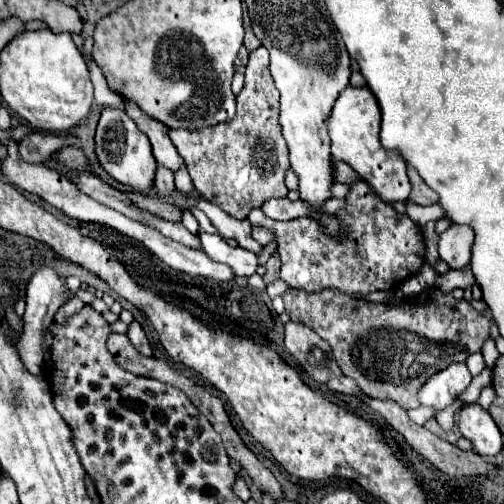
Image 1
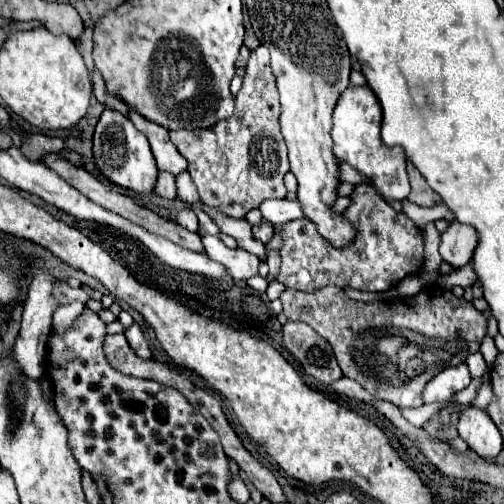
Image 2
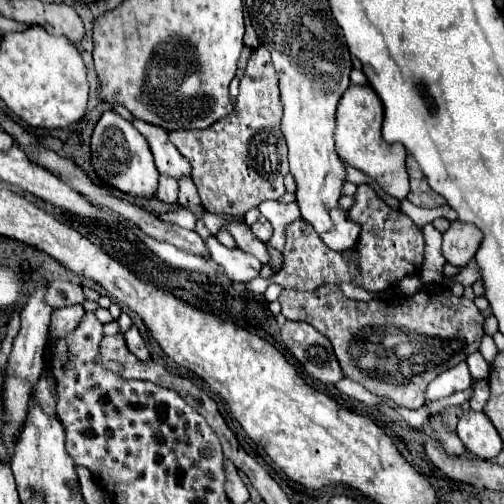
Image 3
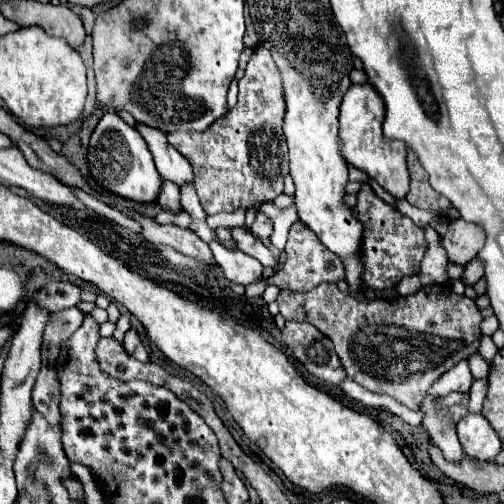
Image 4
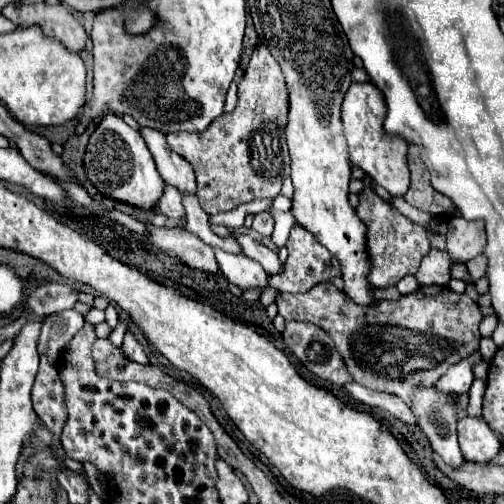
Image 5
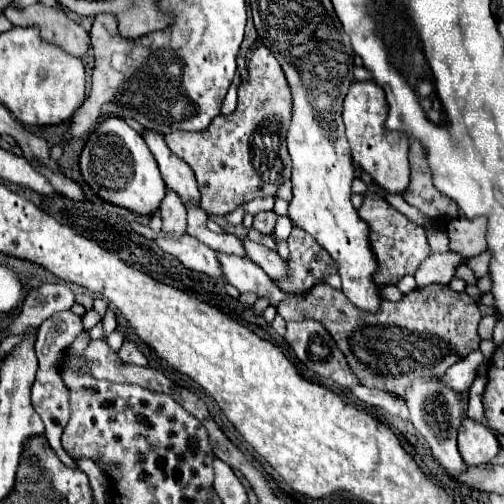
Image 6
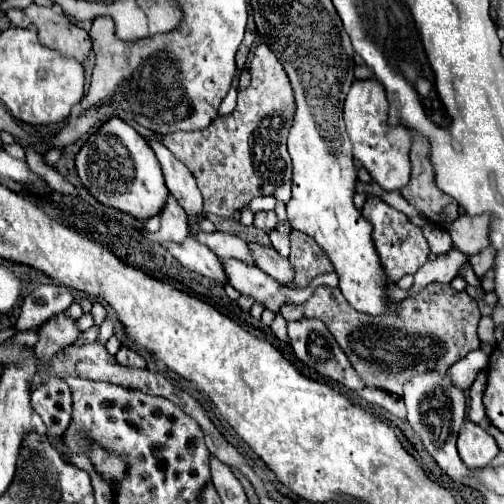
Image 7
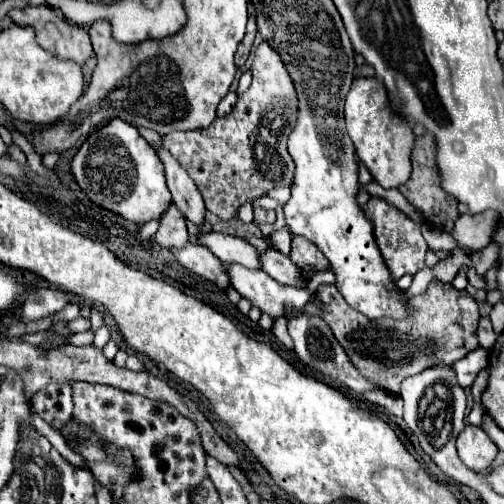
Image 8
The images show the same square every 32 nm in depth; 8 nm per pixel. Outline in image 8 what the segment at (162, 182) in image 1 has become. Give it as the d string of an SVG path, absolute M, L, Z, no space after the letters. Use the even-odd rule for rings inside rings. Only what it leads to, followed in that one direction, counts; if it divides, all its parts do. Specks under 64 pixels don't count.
M170 204L164 216L160 218L160 228L152 237L153 242L158 242L160 246L174 244L174 248L182 248L188 242L188 228L186 228L186 218L184 214Z

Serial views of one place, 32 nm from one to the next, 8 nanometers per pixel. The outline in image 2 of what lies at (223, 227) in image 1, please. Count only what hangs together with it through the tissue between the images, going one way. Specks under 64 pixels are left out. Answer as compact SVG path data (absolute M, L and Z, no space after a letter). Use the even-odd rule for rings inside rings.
M200 202L200 208L216 222L216 226L220 228L220 232L232 236L242 250L248 250L248 252L256 254L258 258L264 258L264 244L260 244L258 240L252 238L250 224L248 224L246 220L232 220L232 218L228 218L228 216L224 216L218 208L208 208L208 206L202 204L202 202Z

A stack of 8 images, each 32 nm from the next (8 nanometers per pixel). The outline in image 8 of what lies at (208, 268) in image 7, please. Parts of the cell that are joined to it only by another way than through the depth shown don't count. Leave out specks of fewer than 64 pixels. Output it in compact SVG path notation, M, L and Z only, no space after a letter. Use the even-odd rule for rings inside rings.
M188 240L184 248L170 248L172 254L178 258L178 262L188 268L194 274L200 274L208 280L212 280L214 284L218 284L222 290L226 290L230 286L228 282L228 274L224 264L202 244L196 244L196 240Z

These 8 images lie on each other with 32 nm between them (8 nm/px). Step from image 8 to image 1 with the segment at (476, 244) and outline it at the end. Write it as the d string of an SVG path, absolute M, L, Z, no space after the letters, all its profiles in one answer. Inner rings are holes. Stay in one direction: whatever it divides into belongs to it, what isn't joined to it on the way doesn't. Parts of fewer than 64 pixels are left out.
M452 224L438 240L440 258L454 270L466 268L470 262L470 248L474 242L474 230L470 226Z

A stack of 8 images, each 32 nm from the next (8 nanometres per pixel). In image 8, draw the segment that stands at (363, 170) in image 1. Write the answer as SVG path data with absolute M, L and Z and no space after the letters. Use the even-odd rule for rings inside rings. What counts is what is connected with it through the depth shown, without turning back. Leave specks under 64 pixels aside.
M356 78L344 106L346 130L352 138L356 158L368 168L382 188L400 188L410 178L410 150L414 144L412 126L396 118L390 110L386 88L378 78Z

